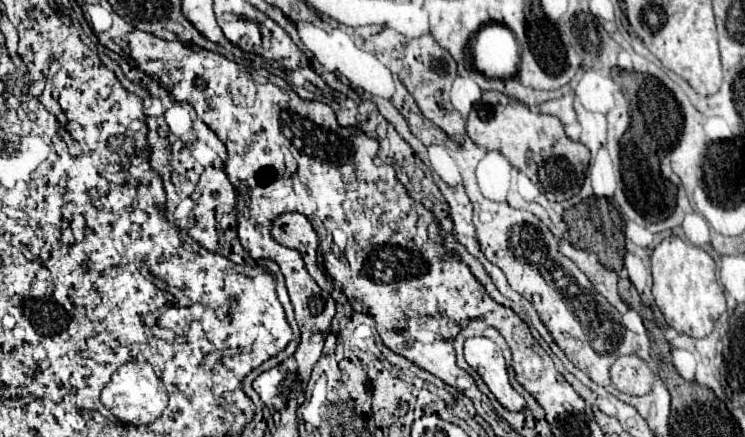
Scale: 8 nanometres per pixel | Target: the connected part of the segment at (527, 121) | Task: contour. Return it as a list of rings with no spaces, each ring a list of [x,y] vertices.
[[[483,91],[481,101],[477,101],[473,105],[473,109],[467,117],[467,135],[473,139],[473,143],[477,143],[485,149],[495,149],[495,151],[503,153],[511,161],[513,167],[523,171],[541,189],[541,193],[547,199],[565,201],[565,199],[577,195],[583,185],[585,171],[589,165],[589,149],[583,143],[571,141],[565,135],[565,129],[557,117],[545,115],[545,113],[535,113],[525,103],[521,103],[517,99],[515,101],[505,101],[505,99],[513,99],[513,97],[507,97],[499,91]]]

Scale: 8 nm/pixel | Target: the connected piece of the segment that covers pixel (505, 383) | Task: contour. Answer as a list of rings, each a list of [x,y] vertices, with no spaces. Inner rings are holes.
[[[471,337],[465,341],[465,359],[481,375],[491,393],[509,411],[525,409],[525,399],[511,387],[507,363],[501,349],[487,337]]]

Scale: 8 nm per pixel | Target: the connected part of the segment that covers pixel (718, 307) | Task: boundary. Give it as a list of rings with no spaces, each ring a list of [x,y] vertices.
[[[677,235],[663,239],[651,253],[653,265],[653,297],[665,321],[689,337],[705,337],[713,331],[715,321],[725,313],[725,295],[715,277],[713,257],[697,245]]]

